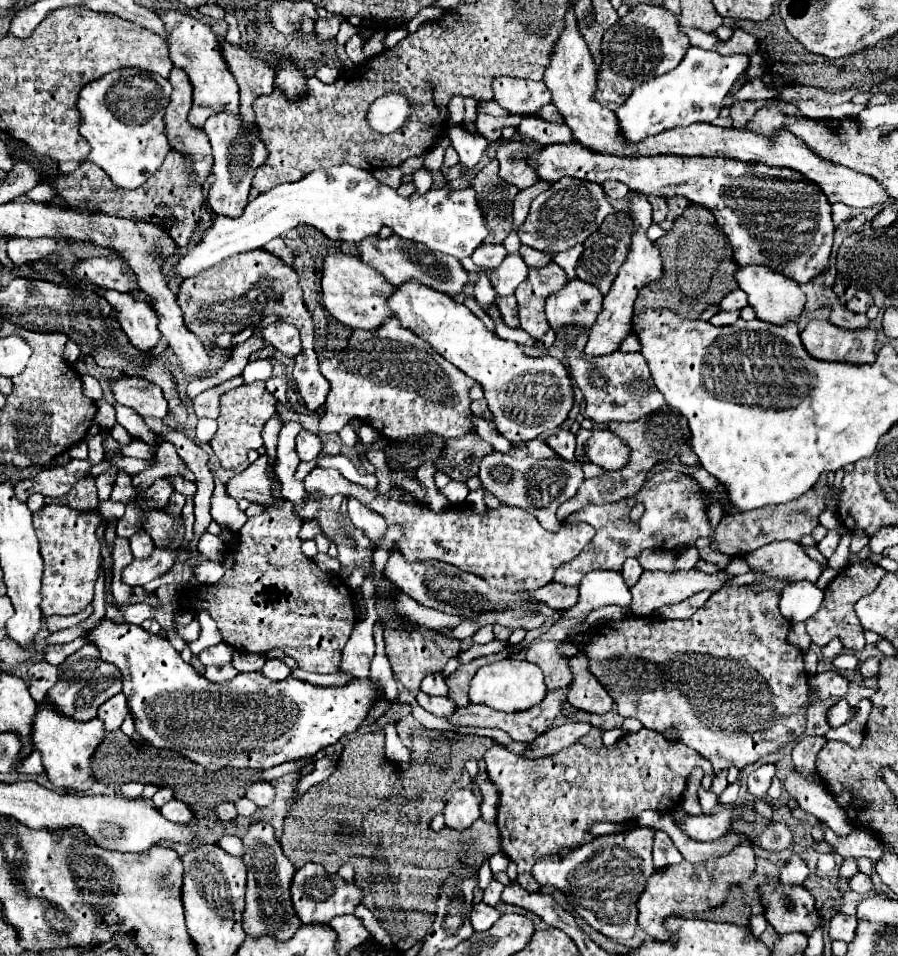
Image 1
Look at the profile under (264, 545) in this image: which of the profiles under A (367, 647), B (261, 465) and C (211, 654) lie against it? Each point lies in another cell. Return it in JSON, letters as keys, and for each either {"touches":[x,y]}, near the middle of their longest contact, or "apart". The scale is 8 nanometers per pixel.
{"A":{"touches":[344,646]},"B":{"touches":[277,505]},"C":{"touches":[228,644]}}

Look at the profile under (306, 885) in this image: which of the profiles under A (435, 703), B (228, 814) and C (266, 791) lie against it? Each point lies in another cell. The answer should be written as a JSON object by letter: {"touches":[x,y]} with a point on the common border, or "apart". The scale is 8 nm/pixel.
{"A":"apart","B":"apart","C":"apart"}

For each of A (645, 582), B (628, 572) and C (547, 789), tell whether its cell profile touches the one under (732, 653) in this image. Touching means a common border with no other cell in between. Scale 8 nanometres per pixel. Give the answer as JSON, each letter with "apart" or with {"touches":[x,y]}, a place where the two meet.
{"A":{"touches":[644,615]},"B":"apart","C":{"touches":[699,754]}}

